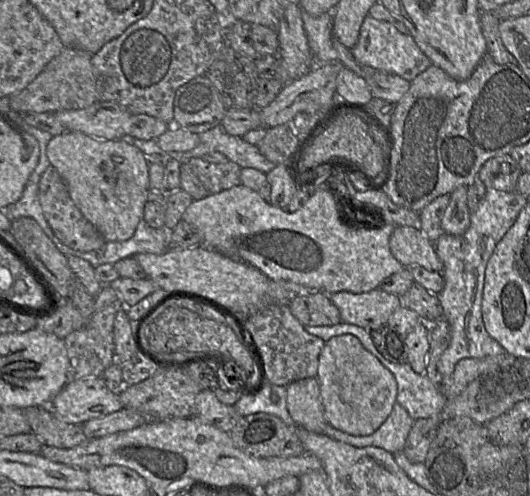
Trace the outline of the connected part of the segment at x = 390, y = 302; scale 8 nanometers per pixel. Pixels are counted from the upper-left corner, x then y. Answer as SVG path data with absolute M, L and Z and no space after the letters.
M380 288L364 293L339 291L329 296L338 308L342 322L369 331L387 326L390 316L402 305L401 296Z

